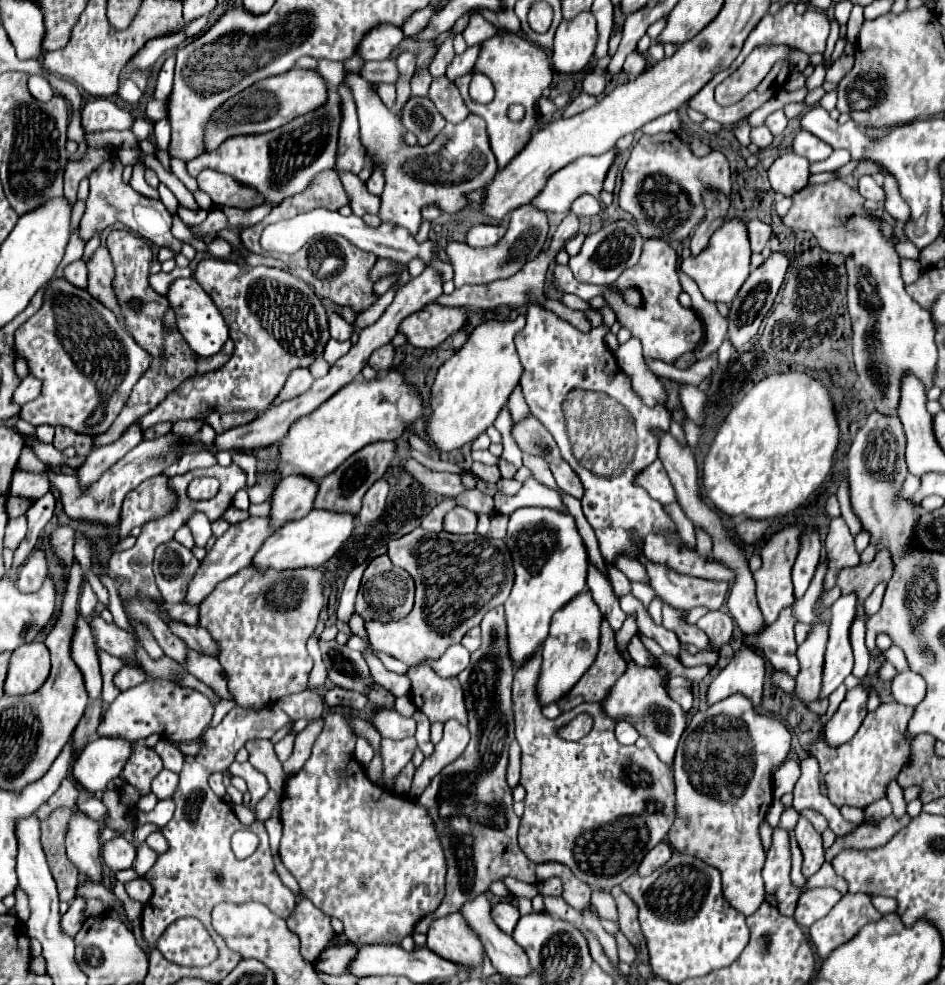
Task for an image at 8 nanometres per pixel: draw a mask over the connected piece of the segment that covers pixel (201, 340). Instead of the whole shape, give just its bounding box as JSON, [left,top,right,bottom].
[166,276,228,356]

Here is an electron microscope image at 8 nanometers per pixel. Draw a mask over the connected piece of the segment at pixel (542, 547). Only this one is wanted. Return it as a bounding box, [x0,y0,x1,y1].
[504,506,588,666]

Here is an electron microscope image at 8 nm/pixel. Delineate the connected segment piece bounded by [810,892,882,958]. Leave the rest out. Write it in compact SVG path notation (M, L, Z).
M844 894L840 902L822 918L820 928L810 928L810 938L820 958L828 958L838 946L858 934L858 930L870 922L880 920L882 914L874 908L868 894Z

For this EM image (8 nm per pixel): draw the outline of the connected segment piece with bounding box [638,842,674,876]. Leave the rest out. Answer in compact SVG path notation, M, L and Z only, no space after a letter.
M660 842L658 846L654 846L654 848L644 856L644 860L642 860L640 868L638 868L638 874L640 874L640 876L648 876L648 874L654 872L656 868L664 866L664 864L672 858L672 854L674 854L672 846L670 846L668 842Z

